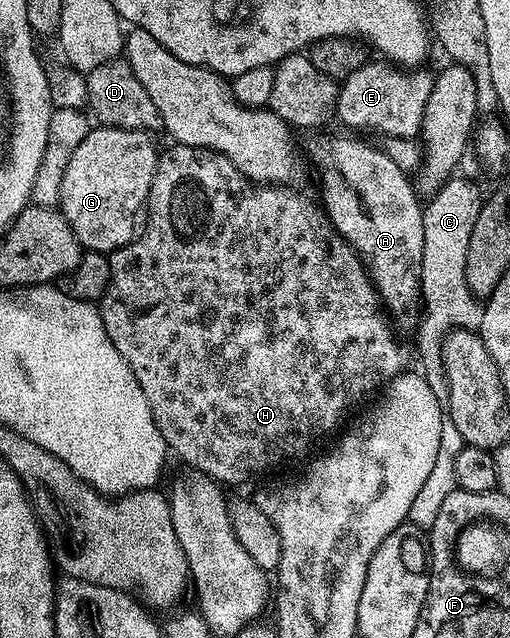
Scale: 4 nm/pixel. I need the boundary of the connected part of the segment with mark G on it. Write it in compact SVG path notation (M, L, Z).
M94 126L76 146L72 162L64 170L58 203L83 249L109 254L135 239L134 219L147 203L160 155L154 139L140 130Z

